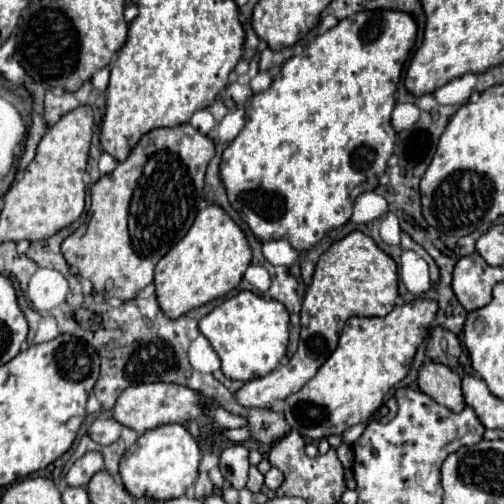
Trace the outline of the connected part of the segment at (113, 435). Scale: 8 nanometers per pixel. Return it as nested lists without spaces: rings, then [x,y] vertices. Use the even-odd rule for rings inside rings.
[[[96,418],[90,428],[88,428],[88,436],[98,442],[98,444],[112,444],[120,438],[122,426],[114,420],[114,418]]]

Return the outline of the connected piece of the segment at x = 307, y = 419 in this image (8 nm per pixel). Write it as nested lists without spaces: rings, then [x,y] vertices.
[[[416,298],[414,302],[396,306],[384,318],[352,316],[340,334],[336,350],[318,368],[316,376],[300,392],[284,400],[284,416],[290,428],[306,438],[320,440],[332,434],[340,436],[354,424],[370,420],[382,406],[386,392],[408,374],[436,310],[436,302]]]

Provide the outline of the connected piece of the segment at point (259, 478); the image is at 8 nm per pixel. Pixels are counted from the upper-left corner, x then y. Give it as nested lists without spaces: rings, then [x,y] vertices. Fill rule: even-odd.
[[[250,466],[250,478],[248,478],[248,490],[252,490],[252,492],[260,492],[262,484],[264,484],[264,476],[262,476],[262,474],[258,472],[258,468],[256,468],[256,466]]]

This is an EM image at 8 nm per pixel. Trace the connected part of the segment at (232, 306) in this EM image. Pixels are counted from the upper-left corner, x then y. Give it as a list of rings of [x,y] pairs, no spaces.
[[[242,290],[236,296],[224,300],[210,314],[206,314],[200,324],[200,332],[208,338],[216,350],[222,372],[232,380],[252,380],[272,372],[284,358],[288,348],[288,310],[282,302],[270,300],[262,294]]]

